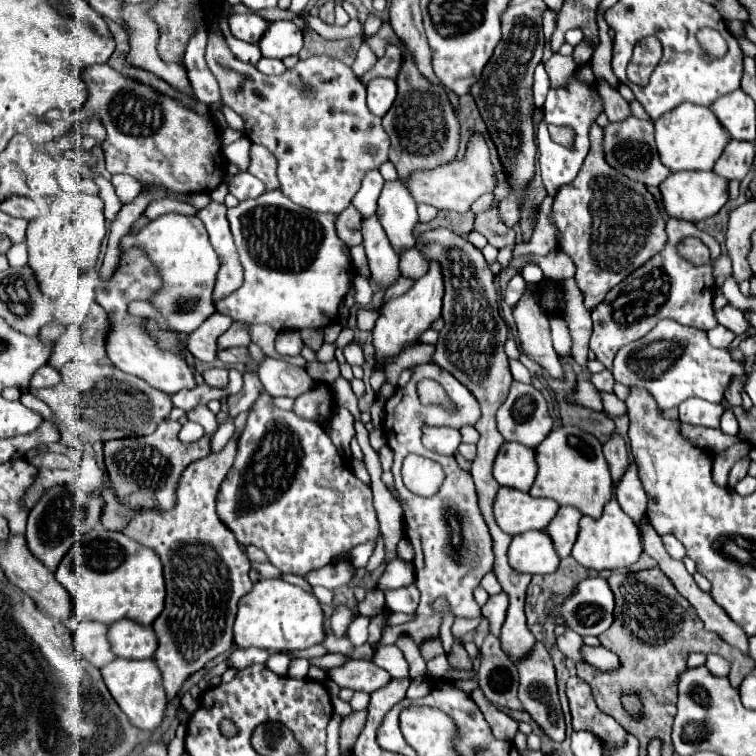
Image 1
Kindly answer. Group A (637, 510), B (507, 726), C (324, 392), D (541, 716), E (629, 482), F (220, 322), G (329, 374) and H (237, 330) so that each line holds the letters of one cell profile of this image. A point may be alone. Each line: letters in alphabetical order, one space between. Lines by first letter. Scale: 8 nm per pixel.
A E
B
C
D
F
G
H

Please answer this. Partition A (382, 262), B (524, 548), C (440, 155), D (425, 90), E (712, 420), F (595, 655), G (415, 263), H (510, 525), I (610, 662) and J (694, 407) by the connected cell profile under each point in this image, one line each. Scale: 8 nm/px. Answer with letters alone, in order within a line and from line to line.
A
B
C D
E J
F I
G
H

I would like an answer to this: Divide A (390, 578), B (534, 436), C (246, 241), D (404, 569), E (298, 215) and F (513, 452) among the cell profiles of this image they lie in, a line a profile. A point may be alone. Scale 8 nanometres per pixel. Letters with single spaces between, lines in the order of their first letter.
A D
B
C E
F

